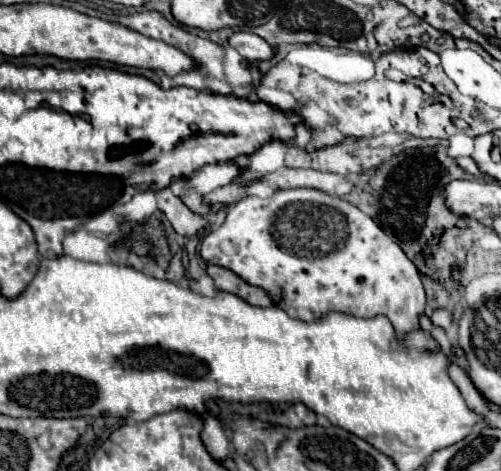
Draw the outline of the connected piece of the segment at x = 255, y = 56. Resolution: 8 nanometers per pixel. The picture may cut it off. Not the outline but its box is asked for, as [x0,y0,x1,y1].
[229,32,275,62]

